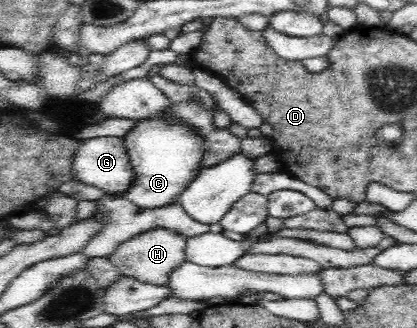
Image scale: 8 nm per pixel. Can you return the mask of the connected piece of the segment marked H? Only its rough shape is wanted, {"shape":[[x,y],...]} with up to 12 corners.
{"shape":[[154,228],[121,242],[112,268],[164,286],[186,261],[186,239]]}

